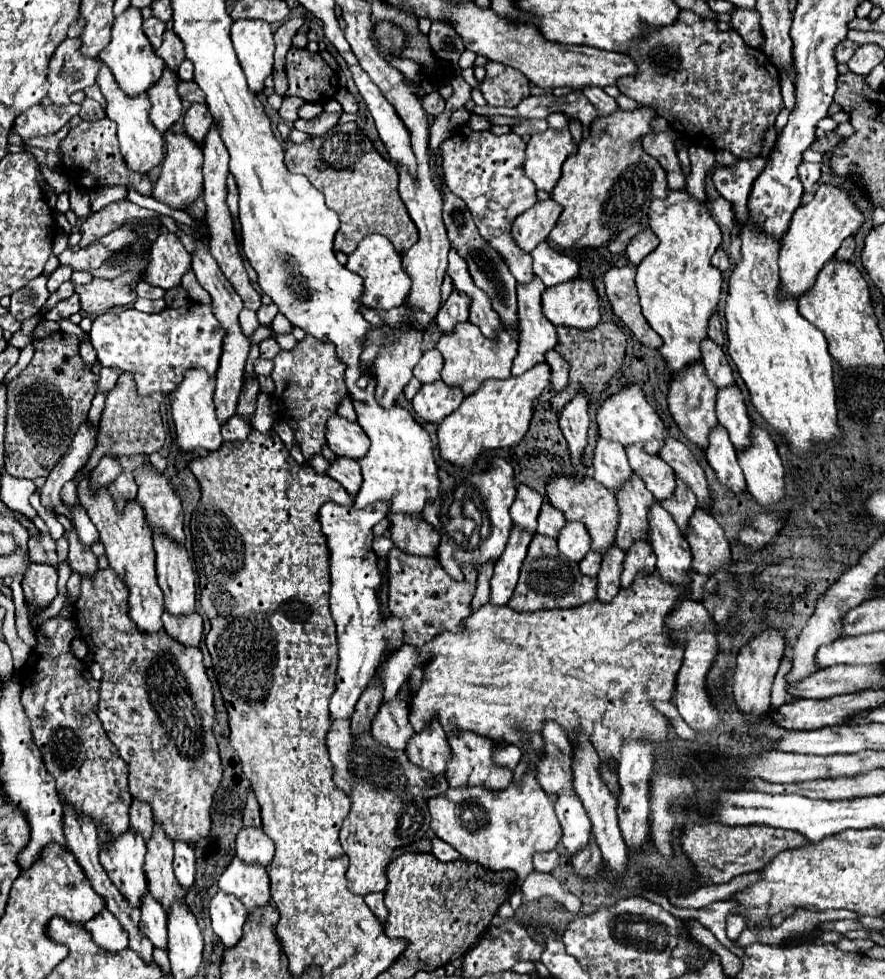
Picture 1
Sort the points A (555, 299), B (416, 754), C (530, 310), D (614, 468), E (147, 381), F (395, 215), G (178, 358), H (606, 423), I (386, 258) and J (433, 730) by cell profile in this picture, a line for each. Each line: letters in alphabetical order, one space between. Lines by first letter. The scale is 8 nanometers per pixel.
A
B J
C
D
E G
F
H
I

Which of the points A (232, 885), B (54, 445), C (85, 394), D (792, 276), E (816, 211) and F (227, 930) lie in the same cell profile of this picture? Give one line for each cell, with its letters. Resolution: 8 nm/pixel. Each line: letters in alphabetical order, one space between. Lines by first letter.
A
B C
D E
F

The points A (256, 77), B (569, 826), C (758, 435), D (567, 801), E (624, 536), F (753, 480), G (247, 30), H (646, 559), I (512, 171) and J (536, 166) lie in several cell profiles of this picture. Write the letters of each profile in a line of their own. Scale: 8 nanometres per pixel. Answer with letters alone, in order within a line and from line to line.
A G
B D
C F
E
H
I
J

